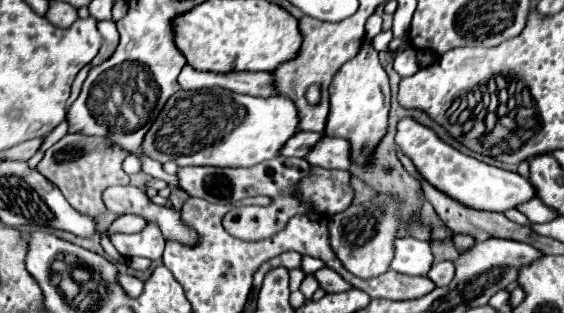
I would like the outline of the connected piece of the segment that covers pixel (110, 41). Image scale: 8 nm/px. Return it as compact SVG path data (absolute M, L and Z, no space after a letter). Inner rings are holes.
M114 20L98 22L98 30L100 30L100 34L102 34L104 44L102 44L102 48L100 48L100 54L98 54L98 56L92 60L92 64L90 64L92 68L98 66L98 64L102 64L104 60L108 60L108 58L114 54L116 46L118 46L118 30L116 30Z

